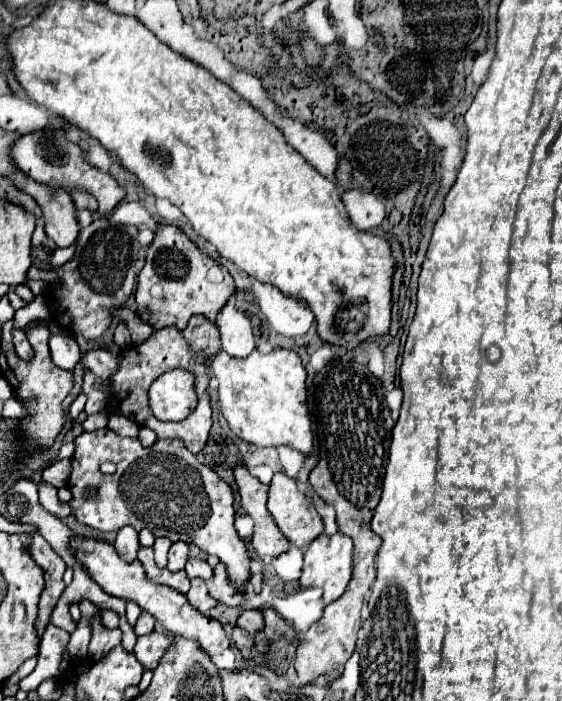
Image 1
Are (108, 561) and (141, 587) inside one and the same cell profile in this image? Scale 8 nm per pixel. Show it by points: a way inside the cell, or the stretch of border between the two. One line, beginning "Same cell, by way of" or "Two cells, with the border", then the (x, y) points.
Same cell, by way of (120, 579)

